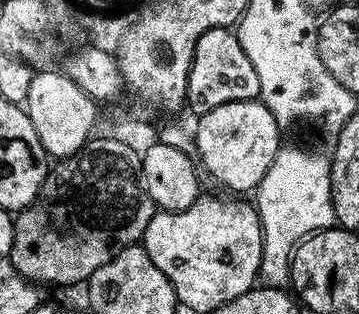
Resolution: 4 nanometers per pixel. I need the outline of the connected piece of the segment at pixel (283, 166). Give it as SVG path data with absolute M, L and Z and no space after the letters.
M284 144L274 156L274 164L266 168L266 176L262 176L256 186L254 205L264 237L260 278L268 281L265 283L269 287L280 288L289 281L292 254L299 243L317 230L330 230L336 226L329 165L325 155L323 158L312 150Z

